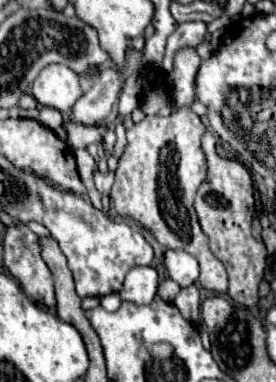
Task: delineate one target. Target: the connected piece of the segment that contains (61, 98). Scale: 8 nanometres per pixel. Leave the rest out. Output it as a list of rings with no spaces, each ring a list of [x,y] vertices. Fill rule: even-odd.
[[[49,64],[33,82],[33,96],[41,106],[57,108],[59,112],[71,112],[75,100],[83,96],[79,76],[63,64]]]

